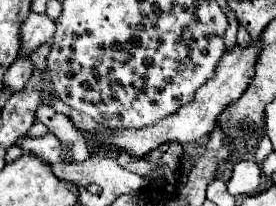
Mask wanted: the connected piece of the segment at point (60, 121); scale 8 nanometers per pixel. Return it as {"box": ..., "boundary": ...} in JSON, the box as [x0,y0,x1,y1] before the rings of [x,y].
{"box":[36,103,90,163],"boundary":[[[42,103],[38,107],[36,117],[62,141],[62,145],[70,145],[70,155],[66,155],[70,161],[80,163],[80,161],[90,157],[84,135],[72,125],[72,121],[68,117],[56,113],[48,103]]]}

